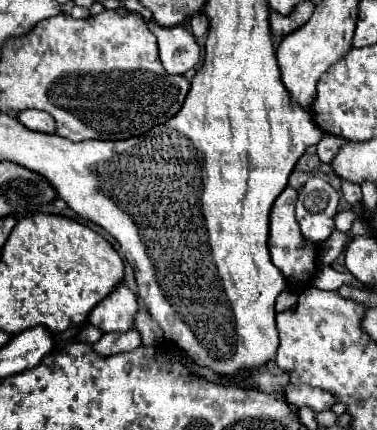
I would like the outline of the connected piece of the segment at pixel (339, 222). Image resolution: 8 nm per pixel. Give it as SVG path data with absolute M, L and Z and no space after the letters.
M344 210L342 214L336 214L336 216L334 216L336 230L340 230L340 232L348 232L348 230L352 228L352 224L354 224L356 218L358 218L358 216L356 216L354 210Z

